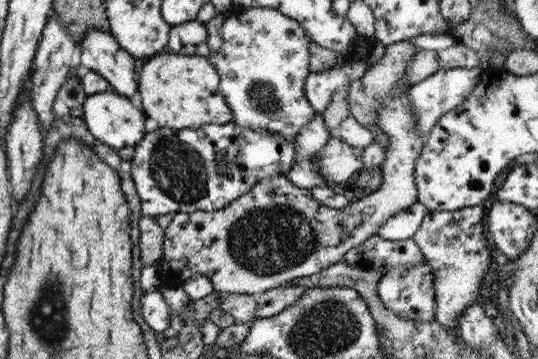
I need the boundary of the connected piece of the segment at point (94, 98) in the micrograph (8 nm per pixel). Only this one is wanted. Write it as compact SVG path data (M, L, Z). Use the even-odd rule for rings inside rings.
M111 90L98 94L85 95L82 103L83 120L86 124L86 130L102 144L106 144L117 152L123 146L134 146L143 136L144 120L146 116L139 105L126 98L114 93Z

